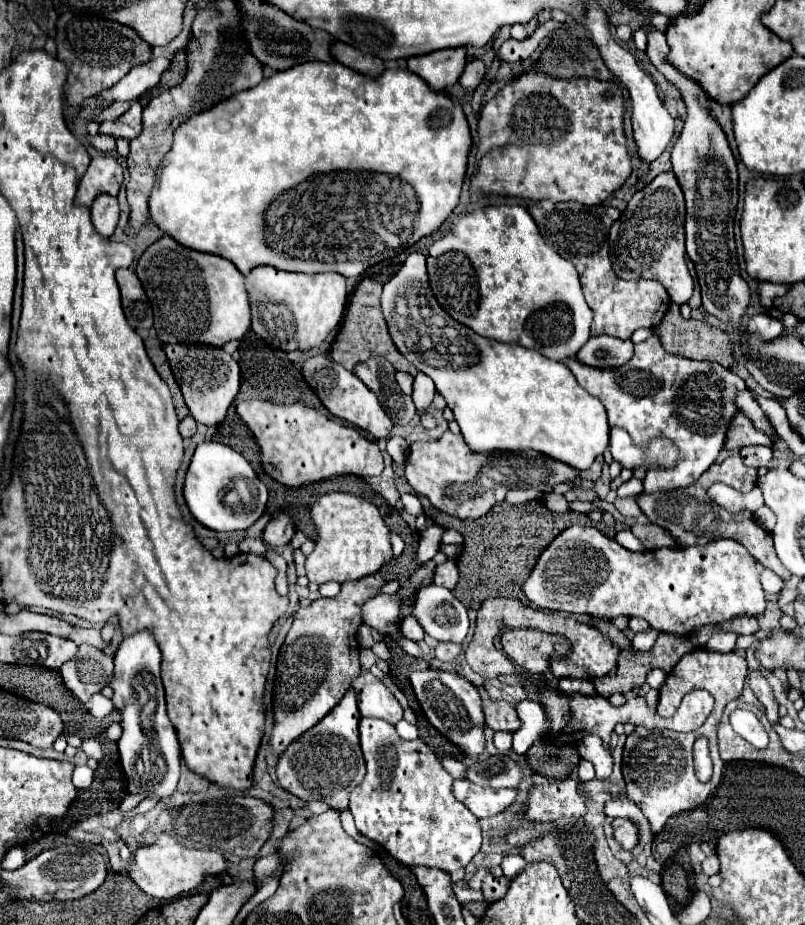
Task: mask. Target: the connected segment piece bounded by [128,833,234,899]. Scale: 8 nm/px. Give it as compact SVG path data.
M162 833L152 845L136 849L132 871L128 875L144 893L156 899L174 899L182 891L188 893L194 887L198 887L206 875L222 875L222 873L232 873L232 871L234 871L234 863L224 859L220 853L206 851L206 849L202 851L186 849L178 841L174 841L170 835Z

